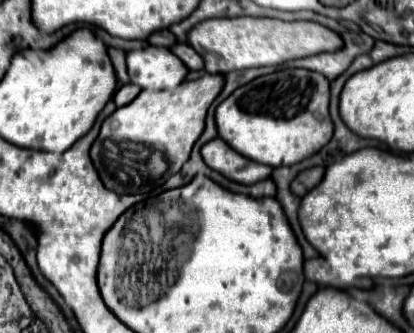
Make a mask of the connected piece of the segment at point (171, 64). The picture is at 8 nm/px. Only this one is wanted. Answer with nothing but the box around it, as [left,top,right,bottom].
[126,45,188,91]

